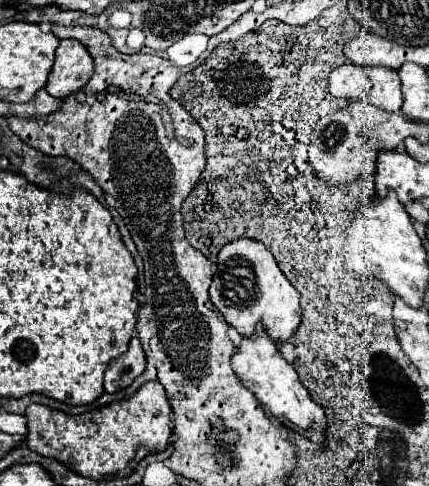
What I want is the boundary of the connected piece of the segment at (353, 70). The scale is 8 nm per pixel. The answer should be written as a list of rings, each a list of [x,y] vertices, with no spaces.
[[[346,62],[344,66],[338,66],[336,70],[330,72],[328,76],[328,94],[332,94],[334,98],[346,98],[346,100],[362,100],[368,102],[372,106],[378,106],[380,110],[386,112],[398,112],[402,108],[402,90],[400,90],[400,78],[396,70],[384,68],[384,66],[358,66],[358,64],[350,64]]]

